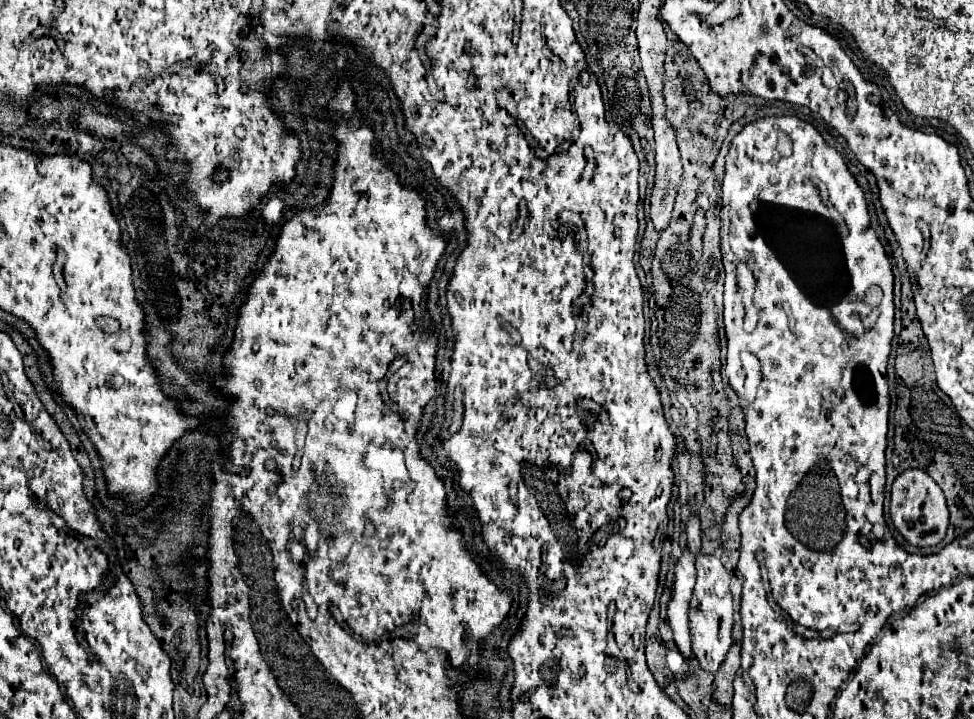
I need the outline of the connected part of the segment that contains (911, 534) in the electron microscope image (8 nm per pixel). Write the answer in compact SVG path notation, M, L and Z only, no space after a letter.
M905 470L893 482L891 520L913 546L937 546L949 527L949 509L941 488L921 470Z

